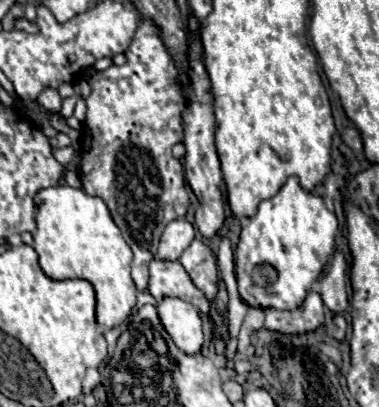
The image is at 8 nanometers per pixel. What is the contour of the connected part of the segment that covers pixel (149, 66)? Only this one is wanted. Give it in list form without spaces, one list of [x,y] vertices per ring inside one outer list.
[[[152,19],[140,21],[134,41],[126,51],[126,59],[126,65],[112,65],[106,71],[98,71],[90,79],[92,93],[86,99],[88,111],[80,147],[80,181],[88,195],[96,195],[108,205],[114,223],[118,225],[124,241],[134,253],[132,279],[138,291],[144,291],[148,287],[148,263],[156,255],[164,227],[174,219],[182,219],[190,207],[190,197],[184,181],[184,167],[172,155],[172,147],[182,141],[182,109],[186,101],[182,85],[178,83],[180,71],[160,37],[158,25],[154,25]]]

